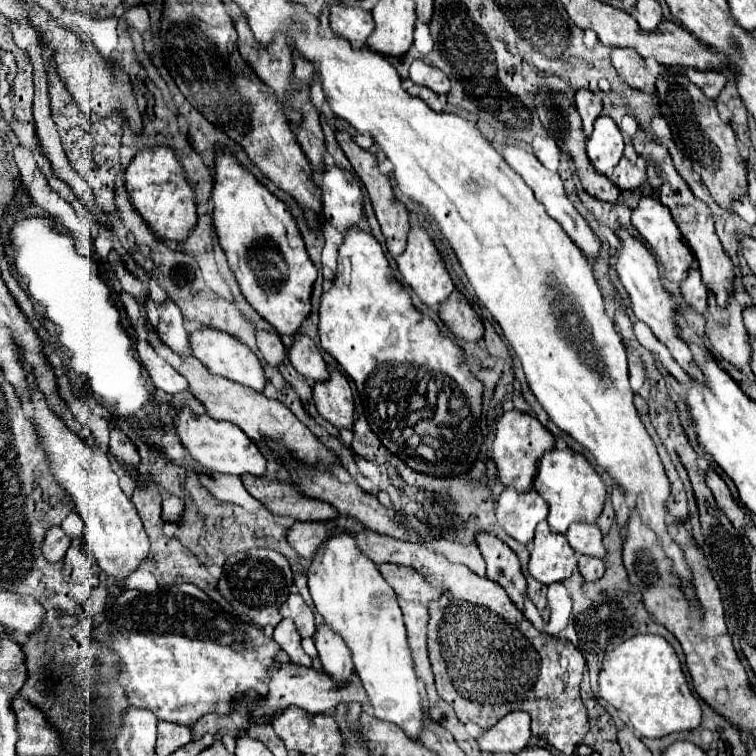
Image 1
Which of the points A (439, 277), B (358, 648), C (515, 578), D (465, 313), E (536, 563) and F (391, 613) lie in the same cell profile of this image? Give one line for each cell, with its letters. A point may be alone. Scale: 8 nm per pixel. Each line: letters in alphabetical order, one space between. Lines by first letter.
A
B F
C
D
E

